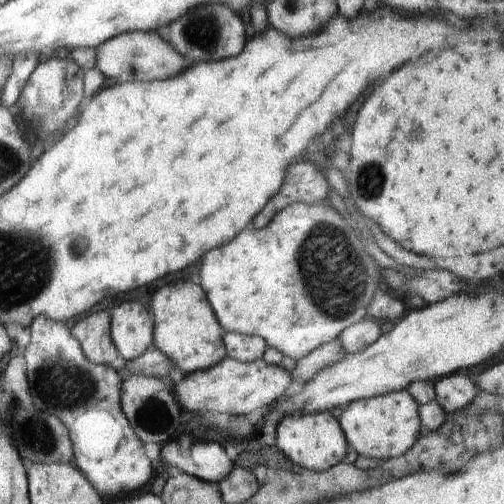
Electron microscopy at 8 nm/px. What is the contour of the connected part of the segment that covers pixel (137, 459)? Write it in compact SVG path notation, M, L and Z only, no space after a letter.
M38 316L38 320L34 320L34 324L29 327L30 343L22 351L32 405L40 410L54 412L56 418L66 426L74 450L73 464L104 498L118 498L122 494L132 494L138 488L142 488L152 476L152 461L146 456L143 442L136 436L122 410L120 385L123 379L118 376L118 370L108 365L90 362L84 356L80 342L72 336L70 328L64 322L52 322L48 318Z

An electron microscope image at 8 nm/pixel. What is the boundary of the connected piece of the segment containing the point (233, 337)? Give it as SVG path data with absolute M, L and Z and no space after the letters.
M223 332L226 357L251 363L263 358L267 344L263 338L256 335L244 335L238 332Z

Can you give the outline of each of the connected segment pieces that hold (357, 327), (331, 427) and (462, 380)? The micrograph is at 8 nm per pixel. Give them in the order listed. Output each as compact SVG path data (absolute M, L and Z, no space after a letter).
M370 319L351 324L341 332L338 340L345 354L356 354L356 352L362 352L364 347L374 344L381 334L380 321Z
M294 412L276 425L276 446L297 465L298 468L322 472L338 464L346 452L348 441L339 419L330 412Z
M461 373L449 374L434 383L435 399L446 414L464 410L479 392L476 383Z

